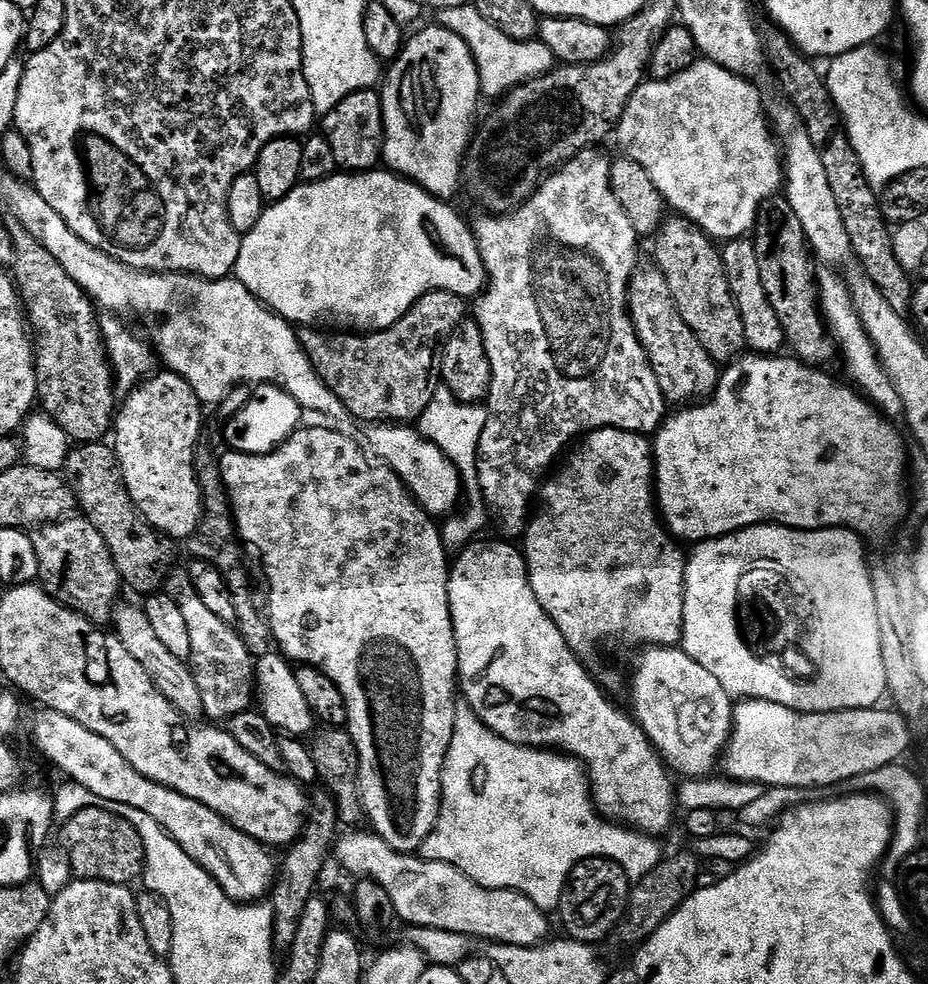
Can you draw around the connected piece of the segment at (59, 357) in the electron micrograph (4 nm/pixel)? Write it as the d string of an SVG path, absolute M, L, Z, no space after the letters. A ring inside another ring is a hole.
M9 223L10 238L14 238L14 262L10 275L16 281L16 292L24 309L27 327L34 341L34 363L36 366L36 394L43 415L48 416L68 435L69 441L77 445L94 444L109 435L114 424L114 404L112 408L112 392L114 393L114 377L104 350L104 342L100 334L97 309L88 294L83 292L62 270L58 258L50 254L21 224Z

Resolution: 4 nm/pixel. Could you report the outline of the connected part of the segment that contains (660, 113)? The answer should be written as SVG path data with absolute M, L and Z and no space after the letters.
M700 58L695 64L690 65L685 72L674 78L669 80L649 79L641 84L634 95L628 99L626 110L614 129L614 140L620 143L619 151L634 162L638 162L638 166L642 166L642 170L646 170L646 174L650 174L650 182L654 182L654 186L658 186L665 205L673 213L687 217L701 232L716 242L727 242L740 237L747 237L756 227L756 215L762 202L777 195L782 188L782 152L774 139L774 132L770 127L766 108L764 112L764 100L760 97L759 90L752 84L755 83L751 79L713 64L711 60Z

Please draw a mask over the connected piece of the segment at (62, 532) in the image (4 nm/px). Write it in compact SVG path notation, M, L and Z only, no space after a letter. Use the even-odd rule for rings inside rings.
M65 518L57 520L54 524L45 524L31 533L34 552L37 554L38 583L49 596L64 604L74 612L79 612L86 619L101 622L113 615L114 605L117 603L116 595L122 589L120 572L114 566L114 558L110 554L102 534L94 530L89 520L83 518Z

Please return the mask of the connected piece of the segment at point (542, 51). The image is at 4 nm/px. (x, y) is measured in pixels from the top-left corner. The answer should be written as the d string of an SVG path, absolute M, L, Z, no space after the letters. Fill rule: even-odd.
M465 2L457 8L439 9L439 27L450 30L470 46L470 54L478 66L478 78L480 79L481 89L486 90L495 98L503 97L505 94L517 88L520 84L525 84L527 80L533 80L539 76L544 76L551 72L557 63L554 54L545 44L540 43L539 39L528 41L515 41L502 34L498 26L487 21L479 13L475 3Z

